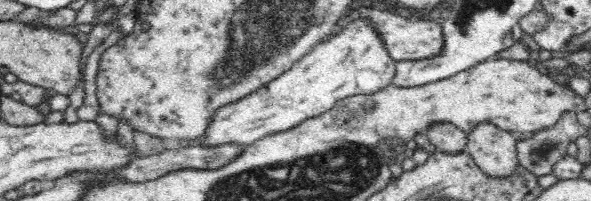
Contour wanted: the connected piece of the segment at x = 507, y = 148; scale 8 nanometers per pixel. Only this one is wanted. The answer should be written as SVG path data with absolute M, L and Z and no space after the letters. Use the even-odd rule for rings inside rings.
M482 123L468 134L464 151L475 160L479 170L491 178L509 177L520 165L516 137L496 125Z

